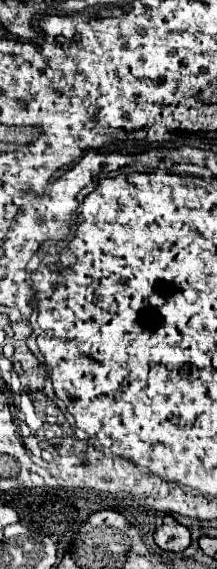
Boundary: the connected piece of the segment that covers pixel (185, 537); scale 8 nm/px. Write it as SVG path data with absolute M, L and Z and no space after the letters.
M165 516L161 528L155 532L155 542L167 552L181 552L191 544L191 532L173 516Z

